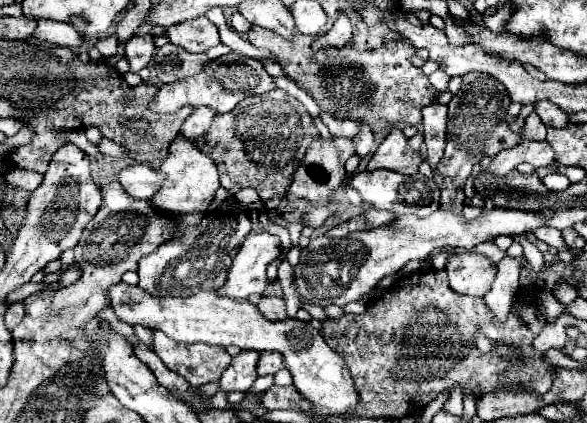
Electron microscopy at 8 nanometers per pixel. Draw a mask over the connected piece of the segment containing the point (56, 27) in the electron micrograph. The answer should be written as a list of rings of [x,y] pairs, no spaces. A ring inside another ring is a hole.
[[[52,19],[38,21],[38,27],[36,27],[32,37],[35,40],[46,41],[46,43],[52,43],[52,45],[68,47],[68,49],[80,47],[84,43],[82,35],[72,25],[66,25],[66,23],[60,23],[60,21],[52,21]]]

